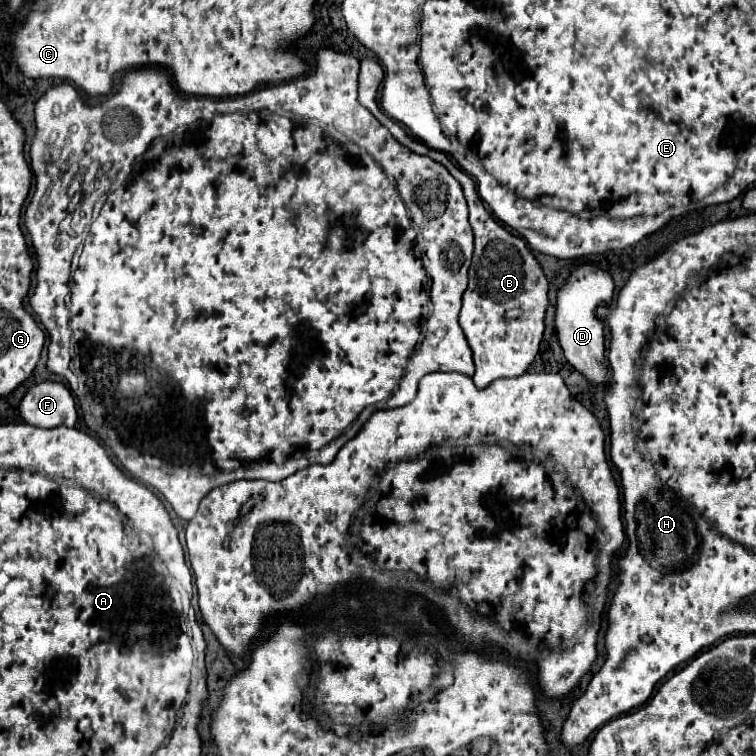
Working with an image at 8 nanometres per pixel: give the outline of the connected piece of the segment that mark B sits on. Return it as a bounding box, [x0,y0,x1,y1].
[358,59,548,389]

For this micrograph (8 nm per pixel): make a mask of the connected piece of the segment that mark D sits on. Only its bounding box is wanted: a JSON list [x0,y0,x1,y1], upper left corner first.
[556,263,614,383]

